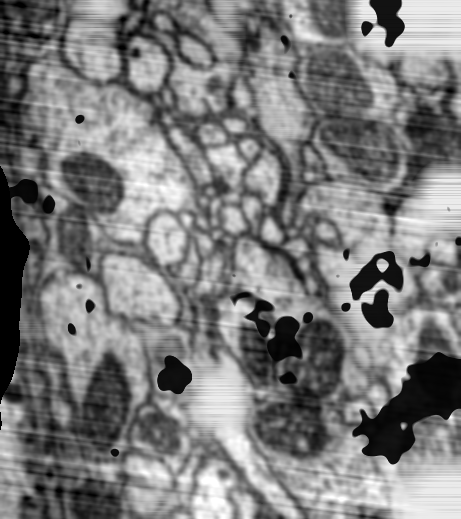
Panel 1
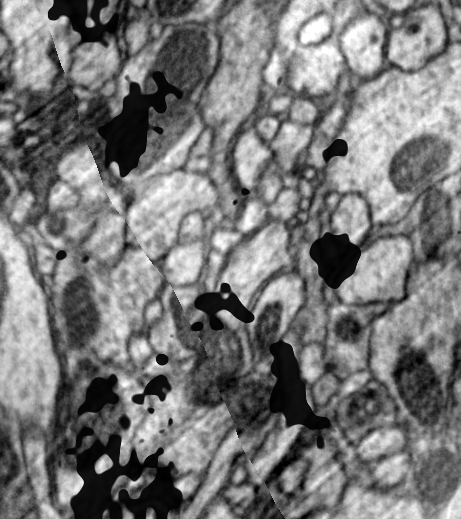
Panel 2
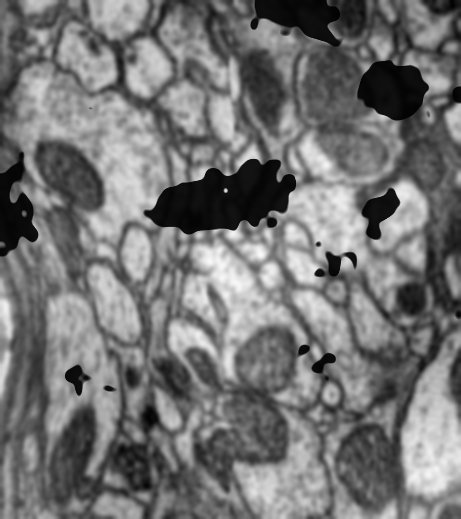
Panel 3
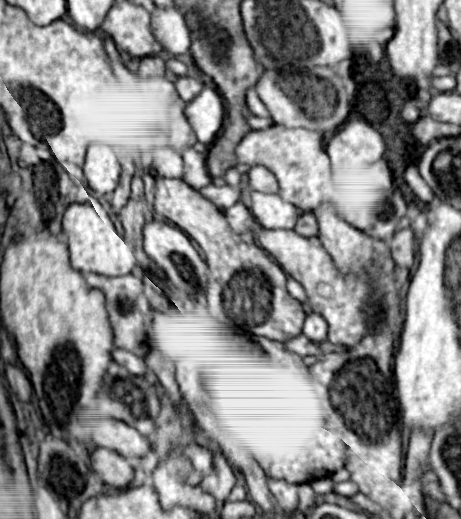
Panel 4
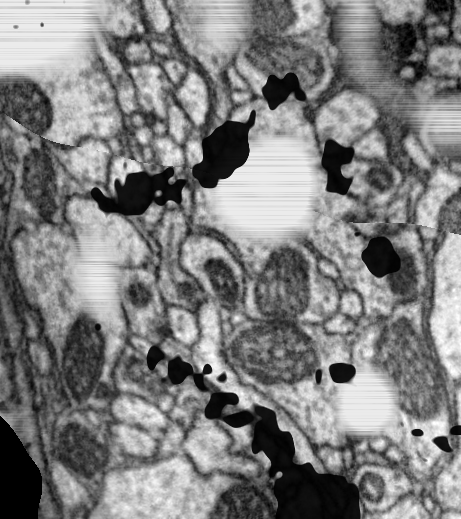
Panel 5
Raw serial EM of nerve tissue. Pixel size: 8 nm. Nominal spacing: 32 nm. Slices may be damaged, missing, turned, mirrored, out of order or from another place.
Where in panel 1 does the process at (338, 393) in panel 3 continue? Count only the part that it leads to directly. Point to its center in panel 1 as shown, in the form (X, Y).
(378, 395)

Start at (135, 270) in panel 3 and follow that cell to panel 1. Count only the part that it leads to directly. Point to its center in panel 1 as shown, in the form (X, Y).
(168, 242)

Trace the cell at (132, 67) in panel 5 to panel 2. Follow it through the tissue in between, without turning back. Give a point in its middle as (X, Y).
(290, 144)

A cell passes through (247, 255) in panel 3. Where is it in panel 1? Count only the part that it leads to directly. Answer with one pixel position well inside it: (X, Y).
(298, 248)

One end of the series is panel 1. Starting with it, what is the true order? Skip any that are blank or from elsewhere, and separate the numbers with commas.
1, 2, 5, 4, 3

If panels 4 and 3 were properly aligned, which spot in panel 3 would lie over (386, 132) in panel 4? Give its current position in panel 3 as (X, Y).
(436, 198)

